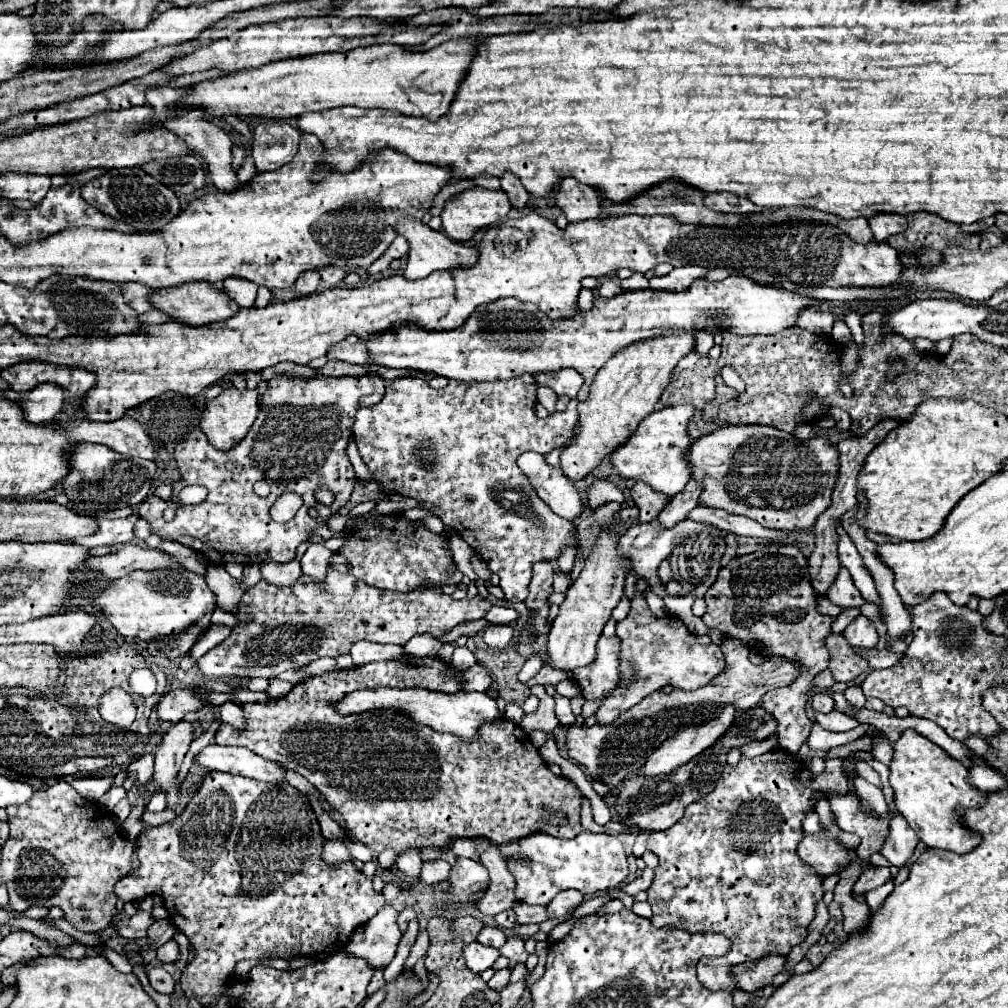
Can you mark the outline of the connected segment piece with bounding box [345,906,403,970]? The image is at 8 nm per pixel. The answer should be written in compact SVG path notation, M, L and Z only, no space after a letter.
M383 906L365 926L363 932L353 934L345 950L351 956L365 958L371 970L383 970L395 958L401 942L397 928L397 912L391 906Z

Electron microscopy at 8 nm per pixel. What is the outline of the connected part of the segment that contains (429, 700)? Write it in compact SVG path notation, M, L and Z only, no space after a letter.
M361 688L351 694L345 694L341 700L335 702L335 708L341 716L349 714L361 714L369 710L395 710L405 714L407 718L413 718L415 724L421 726L431 726L437 732L449 732L457 734L463 740L475 740L479 726L487 720L497 720L501 718L497 704L493 698L489 698L485 692L455 692L455 694L445 694L445 692L433 692L433 690L423 690L423 688Z

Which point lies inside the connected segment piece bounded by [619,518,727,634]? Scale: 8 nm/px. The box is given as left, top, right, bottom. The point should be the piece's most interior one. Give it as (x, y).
(680, 563)

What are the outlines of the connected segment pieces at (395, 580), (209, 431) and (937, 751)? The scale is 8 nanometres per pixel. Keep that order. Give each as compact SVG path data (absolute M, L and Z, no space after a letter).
M401 514L379 516L373 522L365 522L357 532L349 534L347 544L339 550L353 574L369 586L387 590L415 590L425 584L461 584L463 574L455 568L451 552L445 550L445 536L433 534L423 526L421 520L411 522Z
M229 386L217 398L213 398L213 400L209 400L205 404L205 410L203 410L201 418L199 418L199 428L205 432L211 446L215 446L217 450L231 450L237 442L241 442L241 438L245 438L245 434L253 426L257 410L259 410L257 390L245 388L241 392L235 386Z
M911 728L903 730L901 738L893 742L889 784L895 792L895 806L927 848L965 854L973 846L977 846L977 842L981 842L981 836L961 826L955 814L955 806L973 808L985 804L987 798L985 792L979 792L967 782L967 776L969 768L963 762L951 758L945 750L941 750L937 744L929 742L925 736L917 734Z

